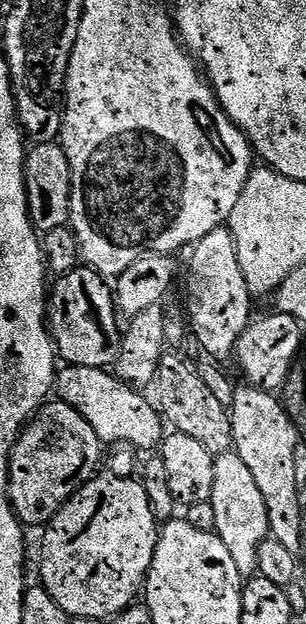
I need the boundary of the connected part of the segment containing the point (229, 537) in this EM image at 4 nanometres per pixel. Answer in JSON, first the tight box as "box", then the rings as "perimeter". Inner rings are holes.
{"box":[209,451,270,578],"perimeter":[[[232,451],[215,458],[215,483],[211,487],[209,504],[215,511],[217,537],[223,539],[223,547],[227,547],[231,559],[235,559],[237,572],[242,578],[252,578],[257,573],[259,547],[270,536],[267,503],[263,503],[259,486],[255,484],[247,463],[239,459],[237,452]]]}

